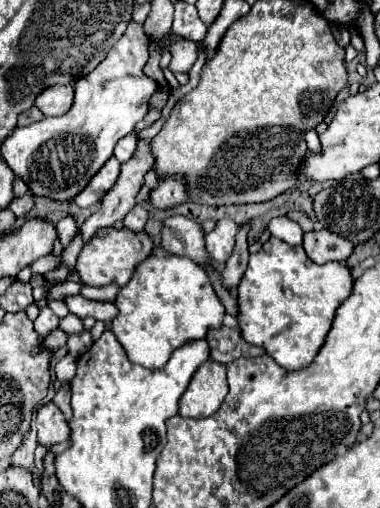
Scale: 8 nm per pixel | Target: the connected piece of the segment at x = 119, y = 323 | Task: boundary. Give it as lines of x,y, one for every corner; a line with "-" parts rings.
149,256
147,260
137,264
133,278
125,288
121,288
121,292
115,298
115,304
119,308
119,314
109,328
123,344
129,360
145,368
163,368
175,348
183,346
189,340
205,338
207,332
213,328
221,328
225,316
225,308
215,296
207,272
201,266
197,266
193,260
179,256

